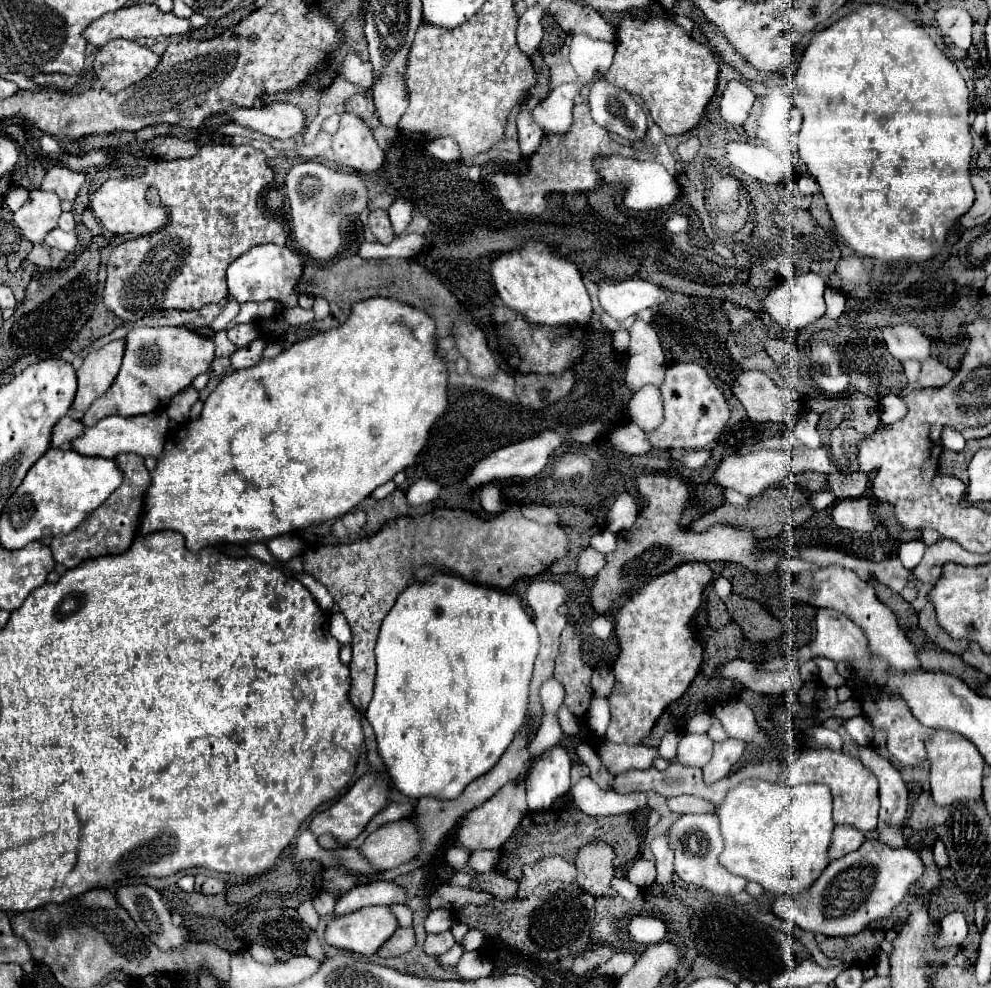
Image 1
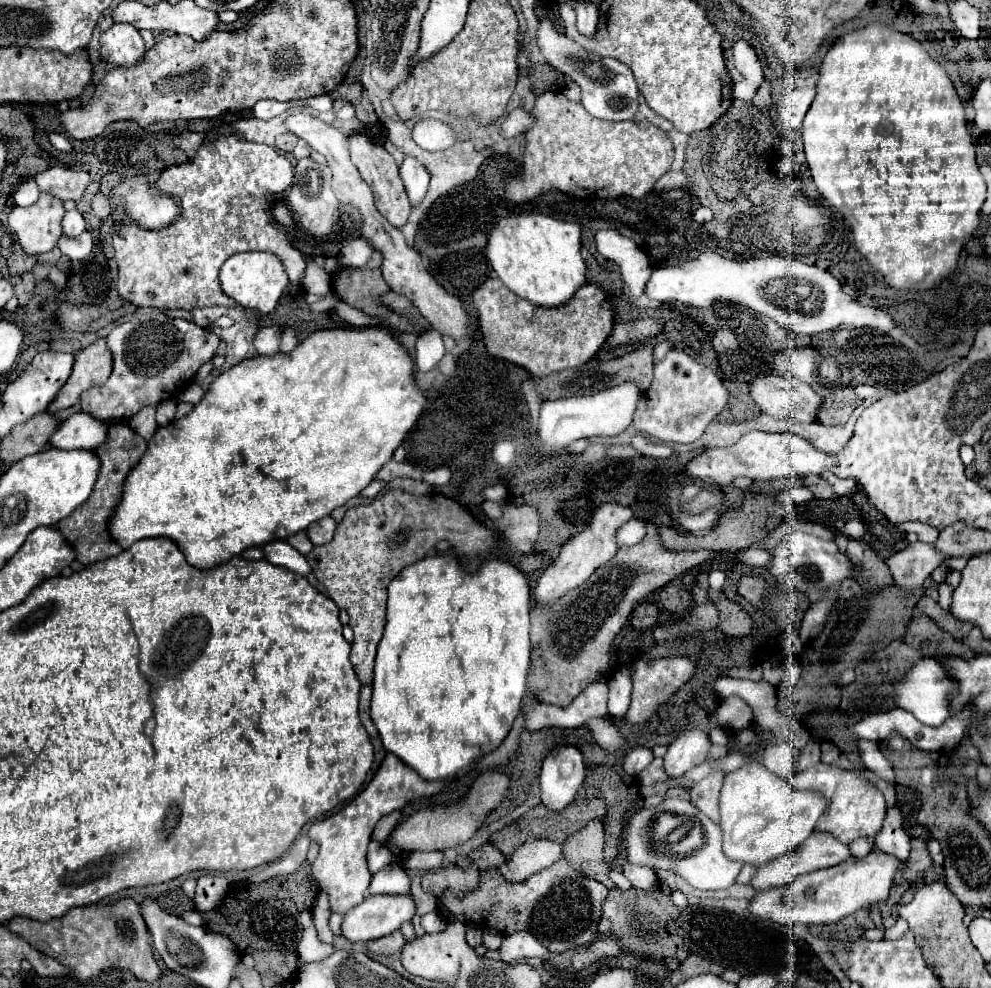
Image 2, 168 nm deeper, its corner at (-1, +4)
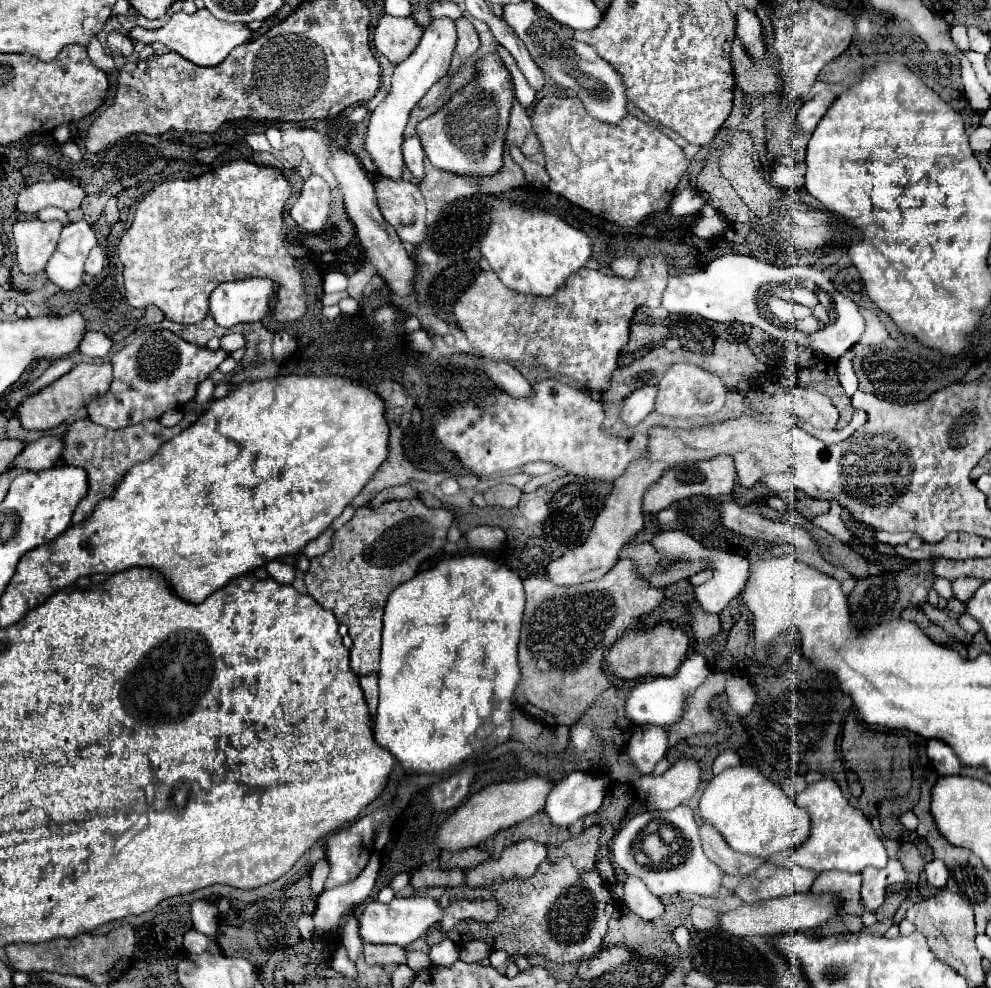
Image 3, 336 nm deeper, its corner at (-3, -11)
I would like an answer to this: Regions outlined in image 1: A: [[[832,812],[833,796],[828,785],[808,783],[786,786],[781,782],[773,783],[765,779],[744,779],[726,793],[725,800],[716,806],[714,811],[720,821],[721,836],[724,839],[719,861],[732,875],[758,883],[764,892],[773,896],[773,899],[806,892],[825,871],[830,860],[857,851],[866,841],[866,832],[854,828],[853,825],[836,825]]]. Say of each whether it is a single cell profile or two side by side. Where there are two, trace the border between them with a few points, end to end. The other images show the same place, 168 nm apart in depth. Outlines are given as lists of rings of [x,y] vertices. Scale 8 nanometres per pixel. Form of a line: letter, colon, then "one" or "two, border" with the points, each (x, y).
A: two, border (836, 825), (832, 830), (829, 842), (829, 860)

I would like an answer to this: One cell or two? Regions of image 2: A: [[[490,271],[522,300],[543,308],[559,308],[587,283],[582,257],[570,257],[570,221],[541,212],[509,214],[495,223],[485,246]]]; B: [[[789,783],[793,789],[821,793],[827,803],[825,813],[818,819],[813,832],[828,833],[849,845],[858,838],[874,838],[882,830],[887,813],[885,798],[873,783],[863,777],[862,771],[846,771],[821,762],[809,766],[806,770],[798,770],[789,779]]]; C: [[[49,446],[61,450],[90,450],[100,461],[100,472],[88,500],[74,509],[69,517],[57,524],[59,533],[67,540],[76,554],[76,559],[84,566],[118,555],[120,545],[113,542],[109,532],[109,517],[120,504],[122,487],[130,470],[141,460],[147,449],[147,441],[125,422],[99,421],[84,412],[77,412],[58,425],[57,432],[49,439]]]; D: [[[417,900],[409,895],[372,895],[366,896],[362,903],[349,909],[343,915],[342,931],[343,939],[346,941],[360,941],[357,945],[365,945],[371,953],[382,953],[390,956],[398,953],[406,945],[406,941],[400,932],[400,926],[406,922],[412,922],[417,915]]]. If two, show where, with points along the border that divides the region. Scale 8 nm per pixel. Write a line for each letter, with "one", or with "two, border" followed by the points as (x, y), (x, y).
A: one
B: one
C: two, border (109, 422), (106, 428), (105, 441), (92, 450)
D: two, border (398, 930), (396, 929), (383, 936), (370, 939), (364, 944)

